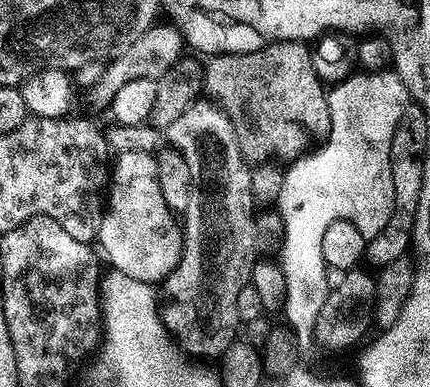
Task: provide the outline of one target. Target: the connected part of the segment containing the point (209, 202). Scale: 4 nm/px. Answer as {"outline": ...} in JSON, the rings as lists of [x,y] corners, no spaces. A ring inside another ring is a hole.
{"outline":[[[195,99],[172,123],[168,132],[174,135],[175,142],[179,144],[175,145],[188,162],[188,170],[192,174],[192,198],[188,198],[188,210],[184,213],[184,236],[189,242],[183,243],[182,259],[161,285],[164,303],[160,308],[160,317],[167,333],[187,357],[221,358],[239,339],[240,321],[236,314],[236,302],[240,290],[244,290],[244,286],[250,282],[256,259],[256,201],[252,194],[251,165],[240,150],[240,142],[236,142],[234,127],[225,110],[209,99]]]}

